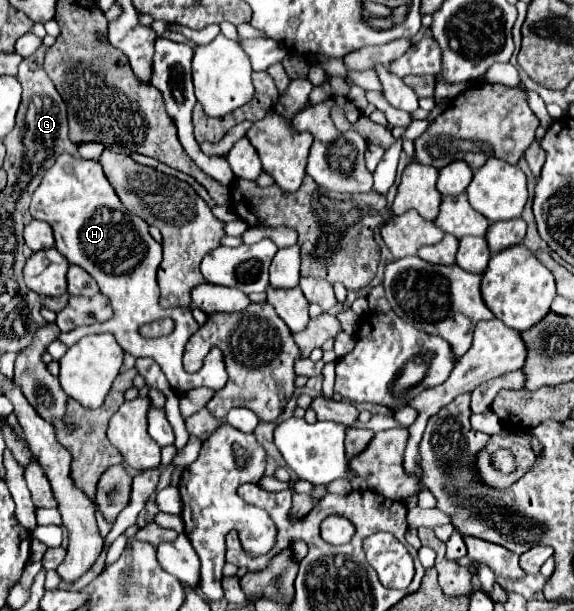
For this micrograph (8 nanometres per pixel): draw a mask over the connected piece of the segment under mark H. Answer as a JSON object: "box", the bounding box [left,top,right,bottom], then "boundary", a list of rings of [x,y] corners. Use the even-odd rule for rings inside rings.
{"box":[31,154,227,392],"boundary":[[[61,154],[55,164],[45,172],[41,184],[33,192],[31,216],[37,220],[43,220],[51,224],[55,232],[55,248],[71,262],[81,266],[85,272],[93,276],[93,280],[99,284],[101,294],[105,294],[115,310],[113,318],[105,324],[95,326],[81,326],[71,332],[61,332],[57,336],[59,342],[63,342],[67,348],[77,344],[87,334],[113,334],[117,344],[133,354],[149,356],[153,358],[161,370],[165,372],[171,388],[175,392],[187,392],[191,388],[207,386],[207,388],[223,388],[227,382],[227,372],[223,364],[223,356],[219,348],[211,348],[209,354],[203,360],[203,366],[199,372],[187,372],[181,364],[185,344],[189,338],[199,330],[199,324],[191,316],[189,308],[161,308],[159,306],[159,286],[157,286],[157,268],[161,262],[161,244],[155,242],[149,234],[149,224],[131,214],[117,194],[113,192],[109,180],[105,178],[99,162],[95,160],[83,160],[75,158],[71,154]],[[161,318],[173,318],[175,330],[169,336],[161,338],[141,338],[139,326],[149,324]]]}

